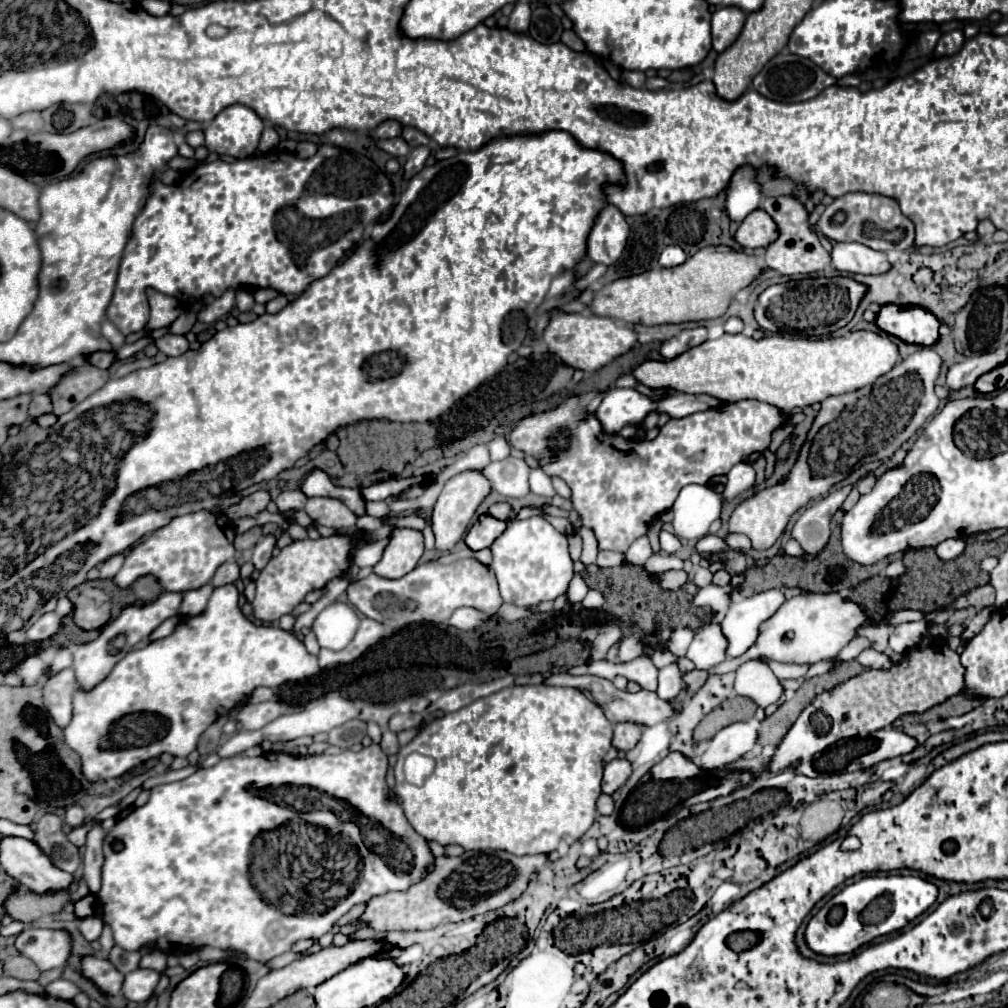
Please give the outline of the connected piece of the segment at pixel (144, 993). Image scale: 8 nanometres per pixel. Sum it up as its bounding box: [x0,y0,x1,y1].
[122,969,160,1003]

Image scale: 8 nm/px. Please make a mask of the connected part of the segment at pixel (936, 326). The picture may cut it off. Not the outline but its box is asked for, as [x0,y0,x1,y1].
[876,305,942,345]

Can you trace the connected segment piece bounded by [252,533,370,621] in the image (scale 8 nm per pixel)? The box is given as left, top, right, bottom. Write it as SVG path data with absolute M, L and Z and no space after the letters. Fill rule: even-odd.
M334 533L320 539L292 541L288 547L280 549L256 579L256 599L252 601L256 619L278 621L282 615L290 613L306 597L306 593L324 589L326 583L334 577L344 577L350 567L350 553L368 543L368 539L354 539L346 533Z

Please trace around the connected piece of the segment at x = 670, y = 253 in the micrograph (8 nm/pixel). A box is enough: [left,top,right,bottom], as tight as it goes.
[660,245,686,267]

